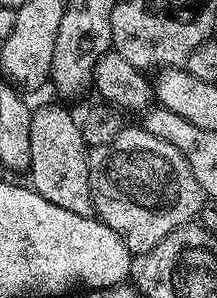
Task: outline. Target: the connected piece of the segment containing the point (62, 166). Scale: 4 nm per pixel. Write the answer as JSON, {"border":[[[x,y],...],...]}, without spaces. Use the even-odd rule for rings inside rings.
{"border":[[[41,104],[33,108],[31,118],[31,162],[27,173],[31,178],[33,191],[38,192],[47,202],[55,202],[55,206],[63,206],[63,210],[71,210],[71,214],[93,216],[93,199],[89,185],[89,148],[83,134],[79,134],[79,126],[75,122],[72,111],[61,104]]]}

